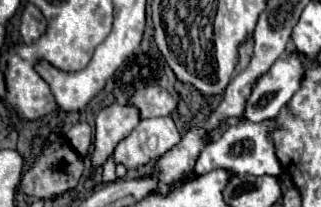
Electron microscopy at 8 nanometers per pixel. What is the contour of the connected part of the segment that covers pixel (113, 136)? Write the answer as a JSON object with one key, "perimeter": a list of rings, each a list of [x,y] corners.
{"perimeter":[[[116,103],[104,107],[96,115],[92,167],[102,167],[108,161],[108,157],[114,153],[114,147],[132,133],[138,121],[140,117],[134,107],[116,105]]]}

